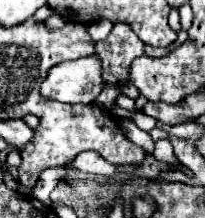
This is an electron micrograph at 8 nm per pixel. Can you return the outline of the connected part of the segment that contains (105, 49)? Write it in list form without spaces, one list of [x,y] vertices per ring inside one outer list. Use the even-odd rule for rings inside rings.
[[[114,23],[106,41],[96,43],[96,53],[102,61],[102,79],[104,79],[104,83],[110,83],[110,85],[124,85],[128,81],[128,65],[134,61],[134,57],[165,56],[187,39],[187,32],[181,30],[172,45],[165,48],[152,47],[144,45],[128,25]]]

